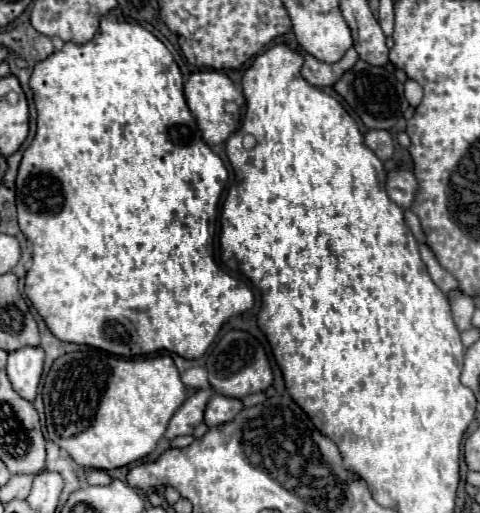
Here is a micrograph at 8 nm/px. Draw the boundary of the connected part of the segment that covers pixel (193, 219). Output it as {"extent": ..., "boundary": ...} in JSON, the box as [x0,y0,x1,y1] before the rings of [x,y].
{"extent":[16,17,254,359],"boundary":[[[100,17],[100,27],[92,41],[84,45],[64,43],[62,51],[54,51],[50,57],[36,63],[30,77],[30,89],[34,93],[38,129],[34,141],[24,151],[16,177],[18,225],[34,247],[34,263],[26,275],[24,287],[26,297],[60,341],[98,347],[122,357],[148,355],[164,349],[186,359],[202,357],[224,321],[228,321],[232,315],[252,309],[254,295],[244,283],[224,273],[214,261],[214,235],[218,230],[210,229],[216,227],[214,221],[218,217],[218,201],[226,187],[228,171],[222,159],[202,141],[198,125],[186,105],[182,73],[172,53],[148,29],[134,23]]]}

